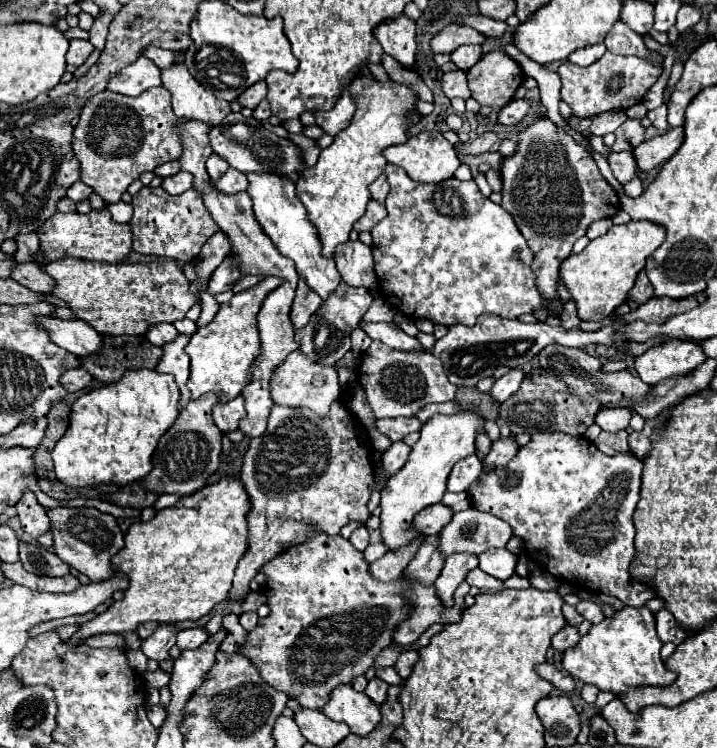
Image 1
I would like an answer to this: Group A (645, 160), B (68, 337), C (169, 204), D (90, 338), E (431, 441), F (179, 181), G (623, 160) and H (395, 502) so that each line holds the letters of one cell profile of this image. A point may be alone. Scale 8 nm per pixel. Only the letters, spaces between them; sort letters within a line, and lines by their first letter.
A
B D
C
E H
F
G

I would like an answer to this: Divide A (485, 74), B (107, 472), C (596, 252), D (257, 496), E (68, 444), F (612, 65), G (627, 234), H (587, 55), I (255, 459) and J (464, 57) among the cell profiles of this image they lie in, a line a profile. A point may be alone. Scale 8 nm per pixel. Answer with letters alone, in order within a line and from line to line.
A
B E
C G
D I
F
H
J

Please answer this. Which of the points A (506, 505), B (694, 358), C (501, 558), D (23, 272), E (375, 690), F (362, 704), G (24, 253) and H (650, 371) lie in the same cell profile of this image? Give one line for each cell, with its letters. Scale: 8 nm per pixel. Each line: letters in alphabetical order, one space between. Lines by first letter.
A
B H
C
D
E
F
G

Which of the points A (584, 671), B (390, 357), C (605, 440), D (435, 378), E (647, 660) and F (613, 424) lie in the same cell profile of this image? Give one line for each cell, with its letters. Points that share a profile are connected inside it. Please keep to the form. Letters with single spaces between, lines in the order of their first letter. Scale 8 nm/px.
A E
B D
C
F

